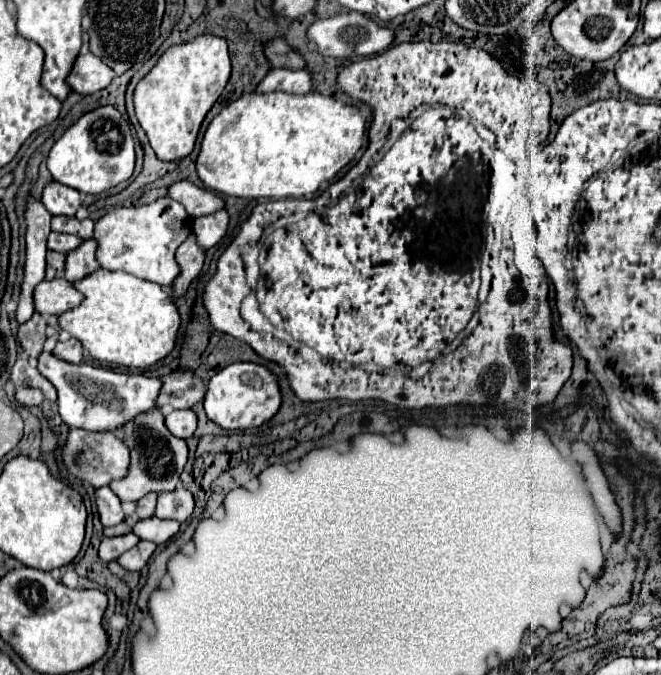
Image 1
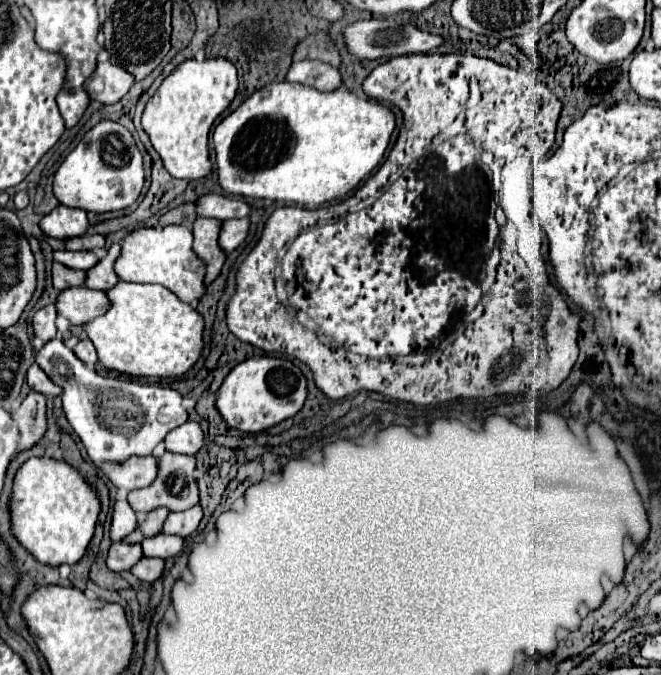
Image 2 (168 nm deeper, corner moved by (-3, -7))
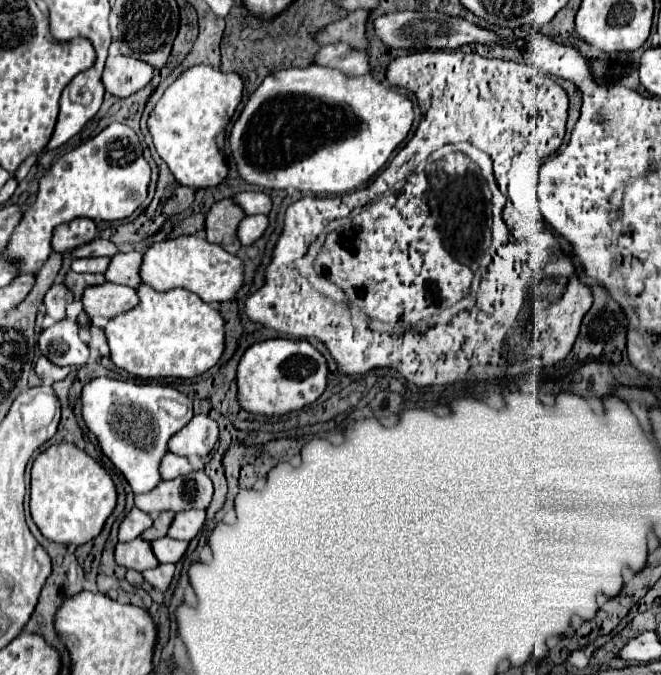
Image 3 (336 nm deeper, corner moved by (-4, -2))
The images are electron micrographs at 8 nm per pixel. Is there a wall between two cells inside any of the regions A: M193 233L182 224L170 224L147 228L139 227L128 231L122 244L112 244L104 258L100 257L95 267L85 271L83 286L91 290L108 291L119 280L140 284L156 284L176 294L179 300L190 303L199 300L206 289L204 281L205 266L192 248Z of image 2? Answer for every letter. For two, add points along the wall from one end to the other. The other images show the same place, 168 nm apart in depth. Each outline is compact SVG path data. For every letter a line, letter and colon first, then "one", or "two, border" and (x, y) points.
A: two, border (121, 245), (112, 264), (113, 271), (119, 279)

